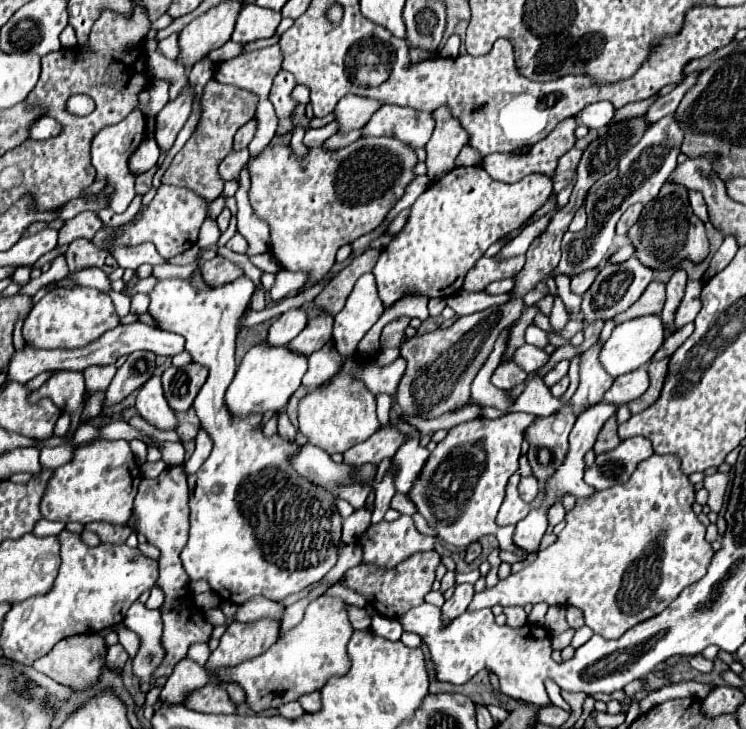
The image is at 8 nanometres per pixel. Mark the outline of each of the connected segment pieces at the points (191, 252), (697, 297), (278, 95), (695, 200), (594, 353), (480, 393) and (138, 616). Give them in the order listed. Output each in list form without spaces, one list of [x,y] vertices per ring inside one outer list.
[[[195,244],[193,247],[188,249],[182,254],[179,254],[175,256],[174,258],[171,258],[170,260],[167,261],[167,263],[174,264],[174,265],[188,265],[193,263],[196,260],[198,251],[200,247]]]
[[[689,281],[687,289],[685,289],[685,297],[675,313],[675,325],[681,329],[683,325],[691,323],[695,319],[695,315],[701,309],[701,289],[703,289],[703,281]]]
[[[281,71],[275,81],[273,81],[273,87],[271,87],[271,103],[275,107],[275,113],[277,113],[277,135],[285,135],[291,131],[293,127],[293,113],[295,113],[295,107],[297,107],[297,101],[293,101],[291,97],[291,91],[297,87],[297,81],[295,77],[291,77],[291,73],[287,71]]]
[[[689,191],[689,203],[693,207],[693,213],[701,219],[701,221],[707,221],[707,205],[705,205],[705,199],[699,191]]]
[[[595,341],[583,355],[579,361],[579,389],[571,399],[571,407],[573,413],[579,415],[583,409],[587,409],[589,405],[595,405],[603,399],[603,393],[613,385],[613,377],[603,369],[601,361],[599,361],[599,351],[601,351],[603,343]]]
[[[507,329],[497,339],[493,353],[489,355],[489,359],[485,361],[485,365],[481,367],[481,371],[477,373],[477,377],[473,379],[473,385],[471,385],[471,397],[475,401],[479,401],[481,405],[491,405],[491,407],[503,409],[503,411],[509,409],[513,405],[513,401],[507,399],[505,391],[501,391],[501,389],[491,385],[491,373],[497,369],[503,353],[505,353],[505,345],[507,345],[507,337],[505,335],[507,335]]]
[[[137,603],[133,607],[135,613],[127,613],[125,625],[135,631],[141,637],[141,647],[137,657],[133,659],[133,671],[139,679],[145,679],[153,683],[151,673],[159,667],[163,659],[163,647],[161,647],[161,613],[159,611],[149,611],[145,605]]]

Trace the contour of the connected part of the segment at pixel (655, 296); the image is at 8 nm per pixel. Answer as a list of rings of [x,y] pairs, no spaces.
[[[651,281],[645,289],[645,293],[619,317],[615,317],[617,323],[623,323],[627,319],[635,319],[635,317],[643,317],[643,315],[659,315],[663,309],[663,301],[665,301],[665,283],[661,281]]]

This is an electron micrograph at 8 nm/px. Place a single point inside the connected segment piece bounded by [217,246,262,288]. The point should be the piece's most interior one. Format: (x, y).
(250, 270)

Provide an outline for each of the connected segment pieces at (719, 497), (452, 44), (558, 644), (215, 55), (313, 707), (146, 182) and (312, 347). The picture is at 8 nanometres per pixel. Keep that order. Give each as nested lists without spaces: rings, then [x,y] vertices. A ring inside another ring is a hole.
[[[715,473],[705,477],[705,489],[709,491],[709,501],[707,505],[711,507],[711,511],[719,513],[723,507],[723,499],[725,499],[725,491],[729,485],[729,475],[727,473]]]
[[[452,35],[446,41],[444,47],[440,51],[440,56],[444,58],[456,58],[459,55],[461,40],[458,35]]]
[[[567,629],[565,633],[559,633],[559,635],[551,635],[551,647],[555,649],[555,651],[561,651],[561,649],[565,649],[569,643],[571,643],[571,637],[573,637],[573,629]]]
[[[227,41],[225,45],[221,45],[219,49],[213,49],[207,57],[211,59],[211,61],[227,61],[227,59],[233,59],[233,57],[237,57],[237,55],[241,55],[243,53],[243,47],[245,45],[241,45],[241,43],[235,43],[235,41]]]
[[[313,691],[313,693],[309,693],[309,695],[303,695],[303,697],[299,699],[299,703],[303,705],[305,711],[309,711],[309,713],[317,713],[317,709],[319,709],[319,705],[321,705],[319,691]]]
[[[149,169],[147,173],[141,173],[137,177],[137,193],[145,195],[151,189],[151,175],[155,175],[155,169]]]
[[[319,313],[317,317],[313,317],[307,327],[303,329],[303,333],[299,333],[289,347],[295,349],[301,355],[311,355],[317,349],[321,349],[329,339],[331,339],[331,331],[333,331],[333,315],[329,313]]]

